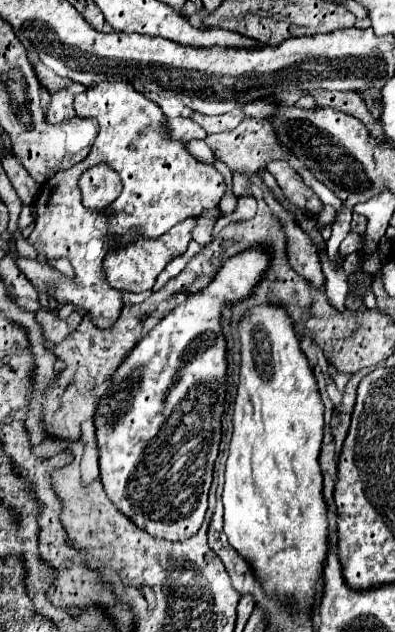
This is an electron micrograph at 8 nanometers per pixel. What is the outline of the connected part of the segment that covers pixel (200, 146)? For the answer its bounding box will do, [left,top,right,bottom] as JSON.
[186,140,210,164]

